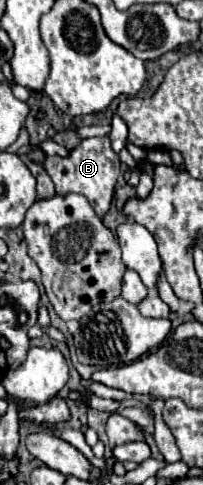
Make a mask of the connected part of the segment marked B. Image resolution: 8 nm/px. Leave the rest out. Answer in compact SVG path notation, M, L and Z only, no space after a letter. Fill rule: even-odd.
M92 137L92 139L84 139L82 143L78 143L78 147L66 159L62 159L58 155L48 157L44 163L44 169L48 171L50 179L54 181L56 195L68 195L68 193L84 195L90 201L90 205L94 207L96 215L100 219L104 219L104 215L112 207L114 187L116 187L116 179L120 173L120 165L122 163L120 163L118 155L110 147L110 139L108 137Z

